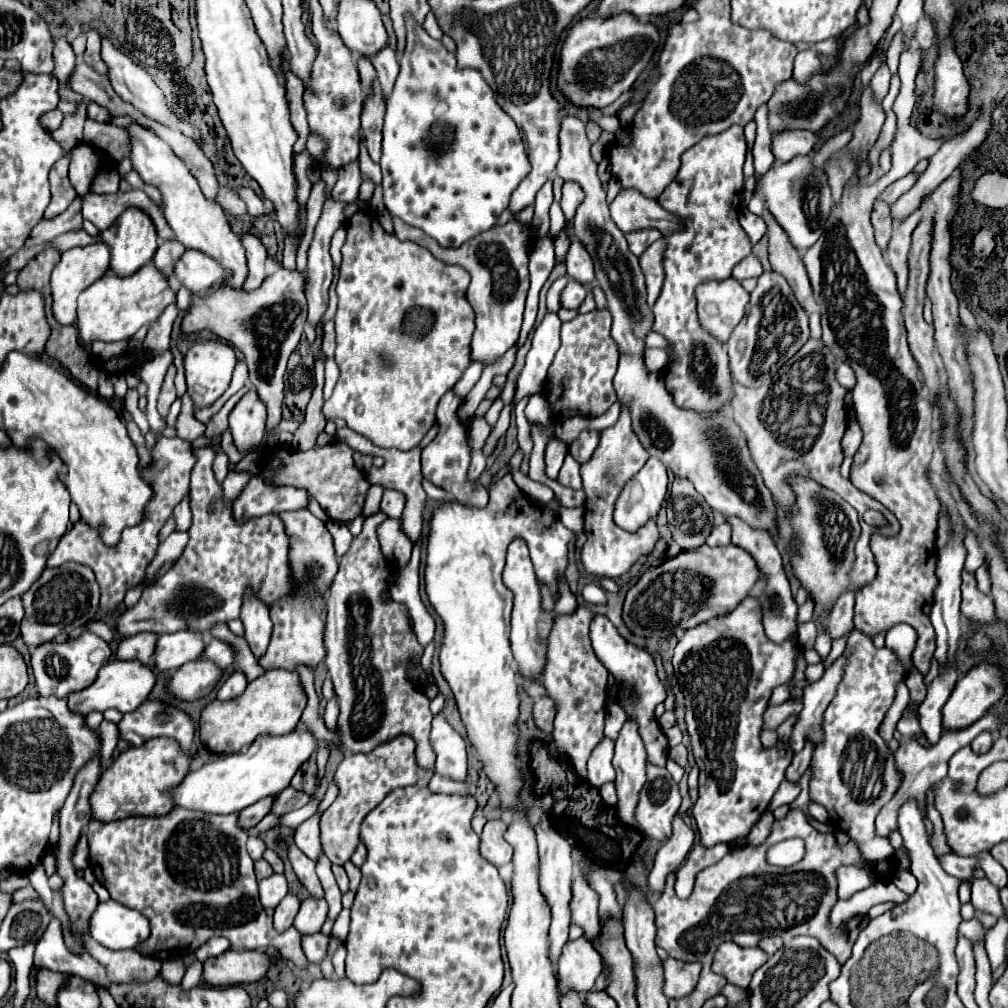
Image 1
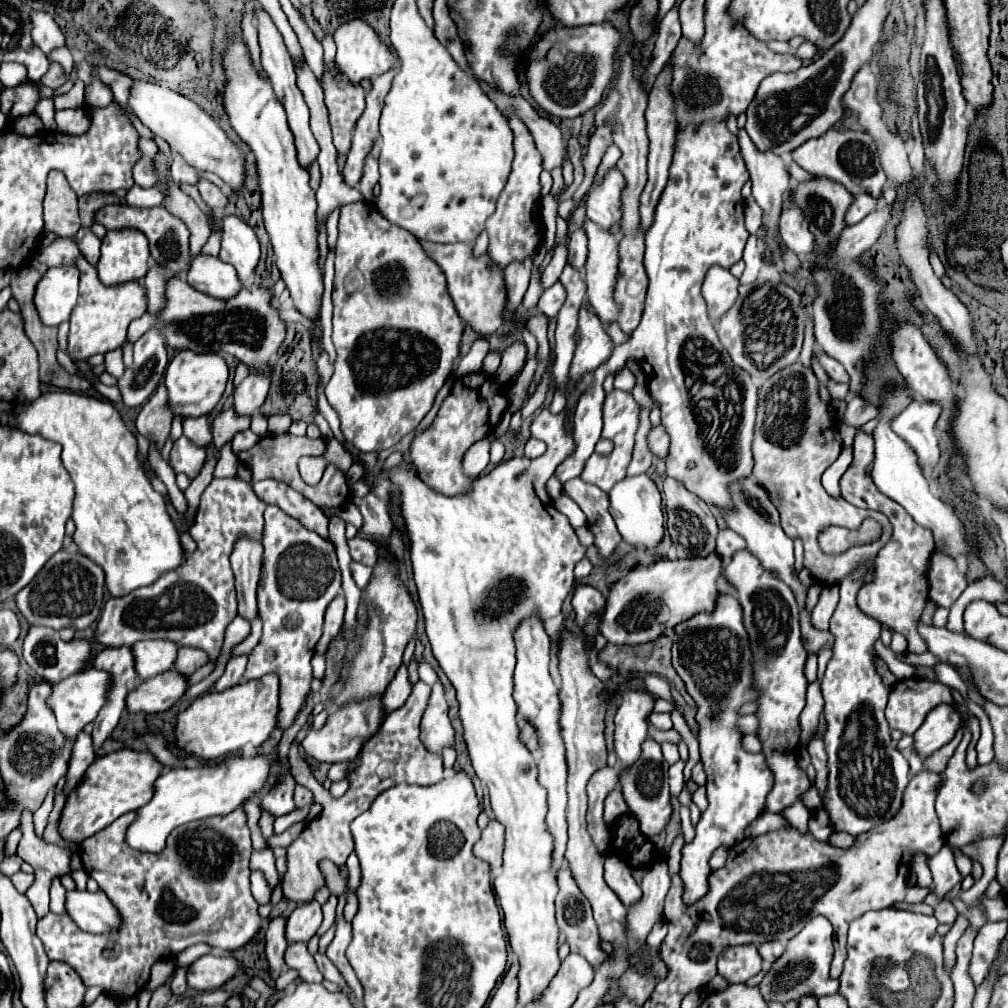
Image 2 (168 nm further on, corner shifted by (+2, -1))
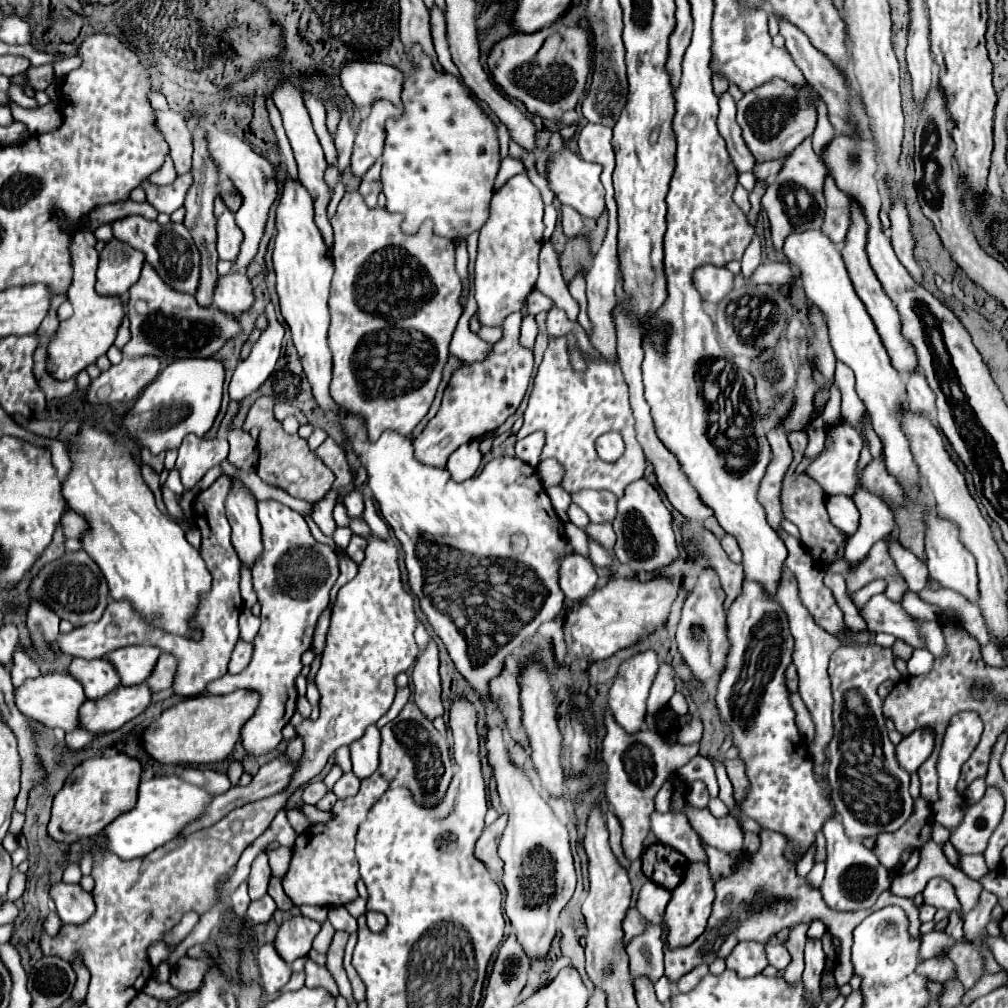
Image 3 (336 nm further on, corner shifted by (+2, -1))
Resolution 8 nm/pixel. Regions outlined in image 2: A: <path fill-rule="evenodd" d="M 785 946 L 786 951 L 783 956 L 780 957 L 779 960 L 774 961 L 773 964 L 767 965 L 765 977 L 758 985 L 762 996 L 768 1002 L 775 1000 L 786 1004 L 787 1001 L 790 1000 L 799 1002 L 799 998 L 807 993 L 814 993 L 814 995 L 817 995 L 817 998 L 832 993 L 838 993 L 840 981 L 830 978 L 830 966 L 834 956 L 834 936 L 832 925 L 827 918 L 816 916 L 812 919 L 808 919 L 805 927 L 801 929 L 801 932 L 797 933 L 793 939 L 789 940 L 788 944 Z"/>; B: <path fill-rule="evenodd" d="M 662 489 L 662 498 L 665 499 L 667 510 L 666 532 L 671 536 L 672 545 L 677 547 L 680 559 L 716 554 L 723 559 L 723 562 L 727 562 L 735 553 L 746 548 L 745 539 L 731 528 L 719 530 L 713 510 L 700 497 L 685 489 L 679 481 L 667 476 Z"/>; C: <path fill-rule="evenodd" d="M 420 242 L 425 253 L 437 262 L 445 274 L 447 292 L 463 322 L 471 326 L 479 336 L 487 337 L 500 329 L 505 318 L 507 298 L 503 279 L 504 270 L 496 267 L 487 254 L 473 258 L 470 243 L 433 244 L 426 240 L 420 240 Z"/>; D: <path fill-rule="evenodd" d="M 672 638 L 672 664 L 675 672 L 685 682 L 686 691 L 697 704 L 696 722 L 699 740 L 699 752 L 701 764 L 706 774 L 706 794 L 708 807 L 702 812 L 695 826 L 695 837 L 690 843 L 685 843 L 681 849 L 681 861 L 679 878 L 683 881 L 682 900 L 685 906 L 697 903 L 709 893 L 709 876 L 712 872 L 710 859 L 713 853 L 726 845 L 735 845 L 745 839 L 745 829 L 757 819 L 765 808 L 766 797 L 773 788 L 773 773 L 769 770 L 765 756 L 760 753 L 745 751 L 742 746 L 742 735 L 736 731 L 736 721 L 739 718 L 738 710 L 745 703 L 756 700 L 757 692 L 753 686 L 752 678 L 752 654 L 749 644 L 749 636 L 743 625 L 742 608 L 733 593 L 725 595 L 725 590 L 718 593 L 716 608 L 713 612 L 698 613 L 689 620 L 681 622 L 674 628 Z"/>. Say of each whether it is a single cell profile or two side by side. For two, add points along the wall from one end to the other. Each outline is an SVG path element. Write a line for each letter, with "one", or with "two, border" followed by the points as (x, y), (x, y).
A: one
B: two, border (720, 530), (715, 538), (715, 548), (721, 557)
C: one
D: one

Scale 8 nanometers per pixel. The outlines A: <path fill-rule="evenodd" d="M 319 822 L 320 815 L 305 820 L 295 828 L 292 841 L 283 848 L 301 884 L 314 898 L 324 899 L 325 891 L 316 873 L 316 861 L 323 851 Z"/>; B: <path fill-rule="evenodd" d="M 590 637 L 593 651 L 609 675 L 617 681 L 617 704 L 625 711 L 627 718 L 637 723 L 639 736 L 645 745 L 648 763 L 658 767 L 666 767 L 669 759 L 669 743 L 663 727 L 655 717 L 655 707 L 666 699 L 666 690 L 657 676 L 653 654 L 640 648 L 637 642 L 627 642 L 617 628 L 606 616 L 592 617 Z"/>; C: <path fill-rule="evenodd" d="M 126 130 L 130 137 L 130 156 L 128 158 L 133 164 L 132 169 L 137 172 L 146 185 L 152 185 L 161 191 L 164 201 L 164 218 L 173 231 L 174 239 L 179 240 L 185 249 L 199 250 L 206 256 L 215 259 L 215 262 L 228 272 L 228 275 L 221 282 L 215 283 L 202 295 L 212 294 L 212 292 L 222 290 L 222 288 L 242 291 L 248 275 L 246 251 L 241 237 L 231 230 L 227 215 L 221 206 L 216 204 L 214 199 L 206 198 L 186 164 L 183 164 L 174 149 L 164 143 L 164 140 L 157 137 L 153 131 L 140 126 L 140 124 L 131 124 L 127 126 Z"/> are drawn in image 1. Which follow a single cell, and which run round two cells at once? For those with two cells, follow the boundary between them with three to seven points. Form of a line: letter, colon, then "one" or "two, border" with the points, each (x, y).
A: two, border (291, 842), (303, 852), (315, 861)
B: one
C: one

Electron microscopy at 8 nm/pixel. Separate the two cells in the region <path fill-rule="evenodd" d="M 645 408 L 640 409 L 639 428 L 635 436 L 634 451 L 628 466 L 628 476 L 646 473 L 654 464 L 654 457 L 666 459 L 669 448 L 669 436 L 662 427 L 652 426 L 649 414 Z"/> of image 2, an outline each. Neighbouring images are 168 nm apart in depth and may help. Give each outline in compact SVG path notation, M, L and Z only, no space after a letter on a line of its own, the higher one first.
M645 408L640 409L639 428L635 436L632 459L628 466L628 476L646 473L652 464L654 464L655 456L651 453L648 446L648 433L652 429L649 413Z
M662 425L657 427L652 426L652 429L648 433L648 446L654 456L658 456L663 460L666 459L669 441L669 436L667 436L667 432L665 432Z

